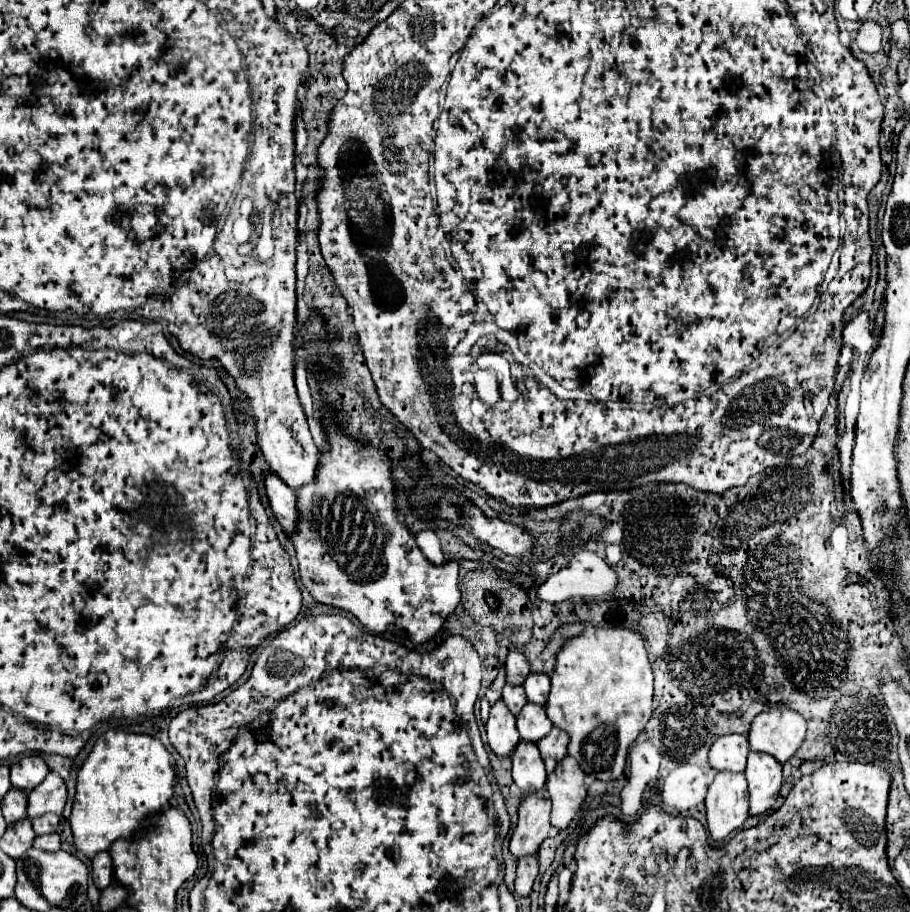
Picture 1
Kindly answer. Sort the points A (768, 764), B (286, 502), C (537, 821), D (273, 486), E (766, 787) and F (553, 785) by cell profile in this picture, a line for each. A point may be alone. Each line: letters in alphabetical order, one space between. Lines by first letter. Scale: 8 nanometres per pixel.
A E
B D
C
F

